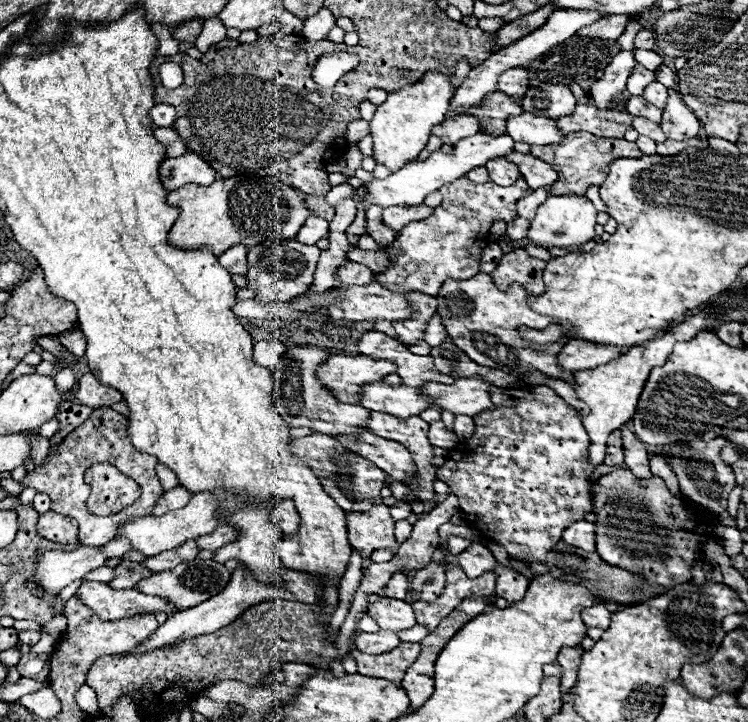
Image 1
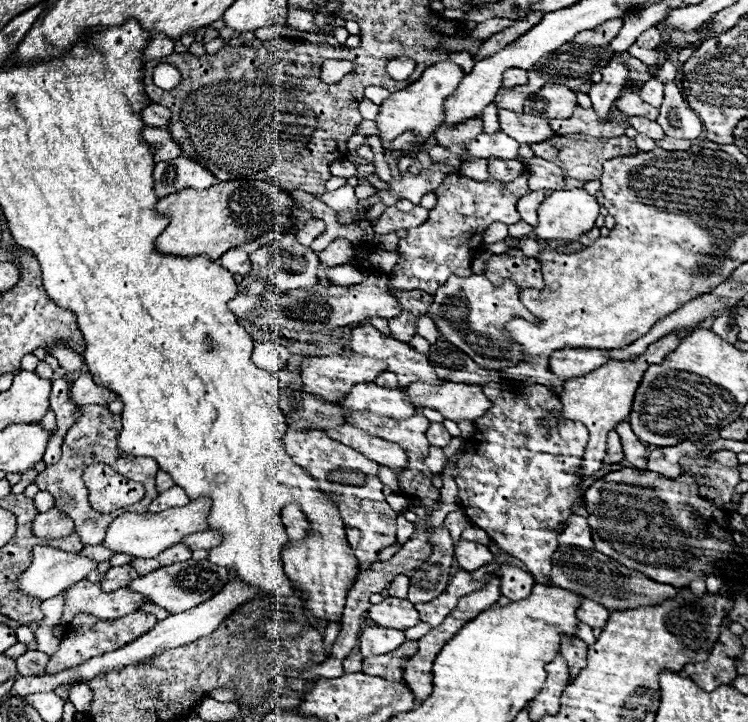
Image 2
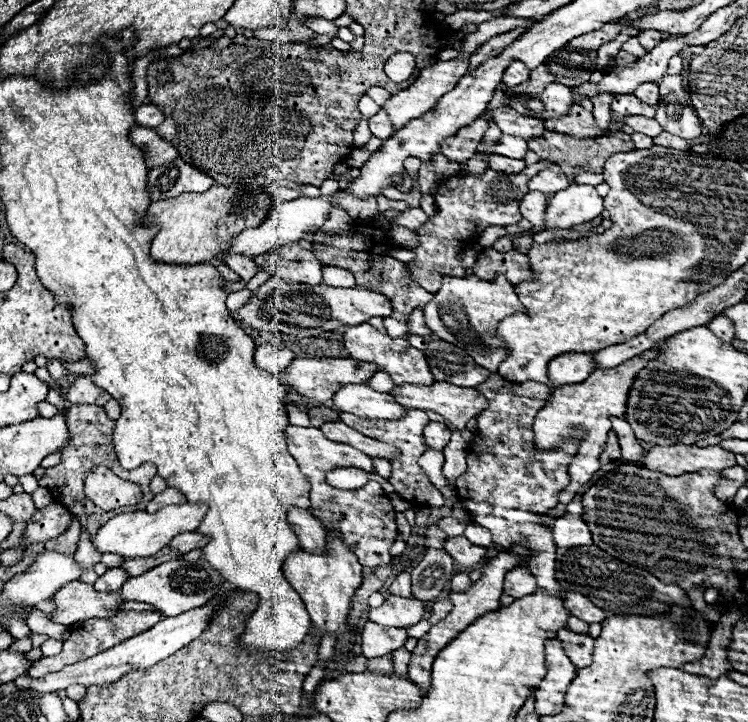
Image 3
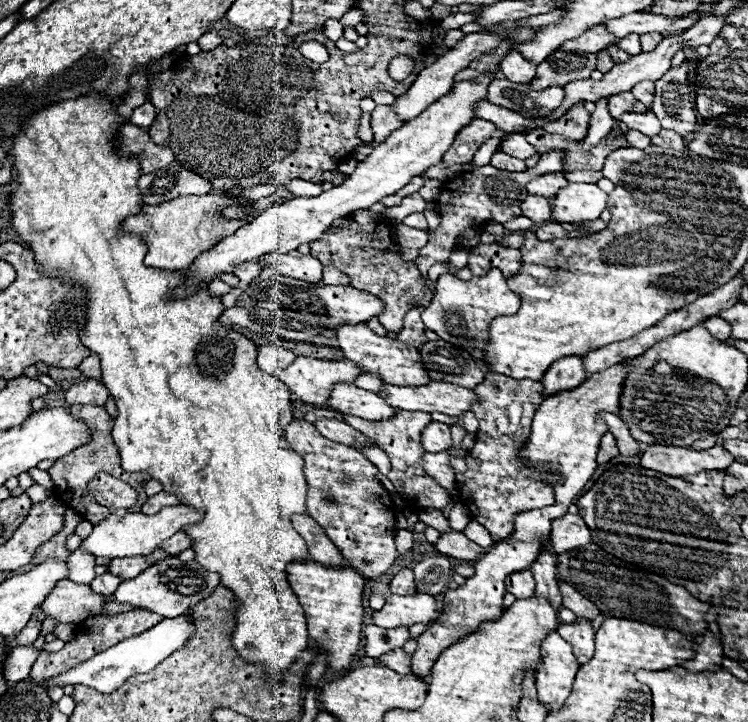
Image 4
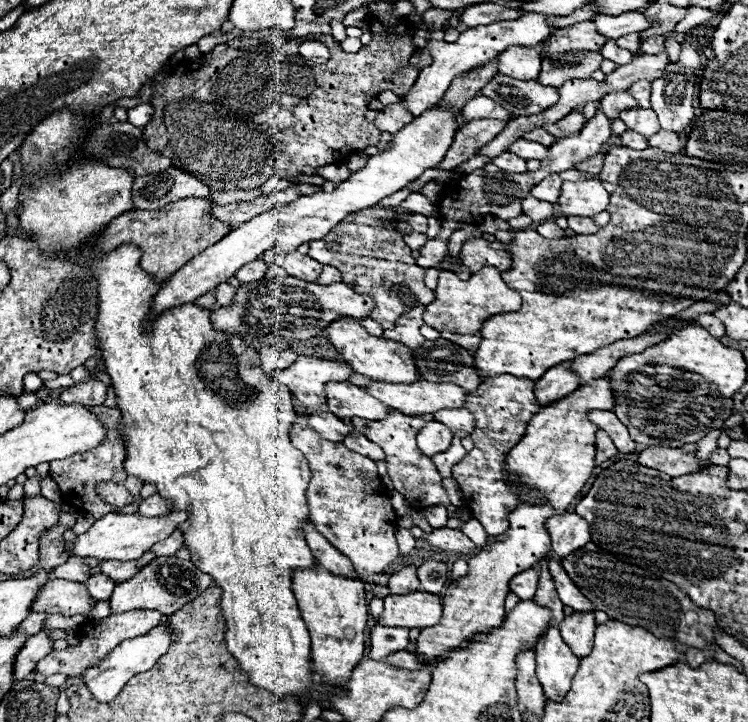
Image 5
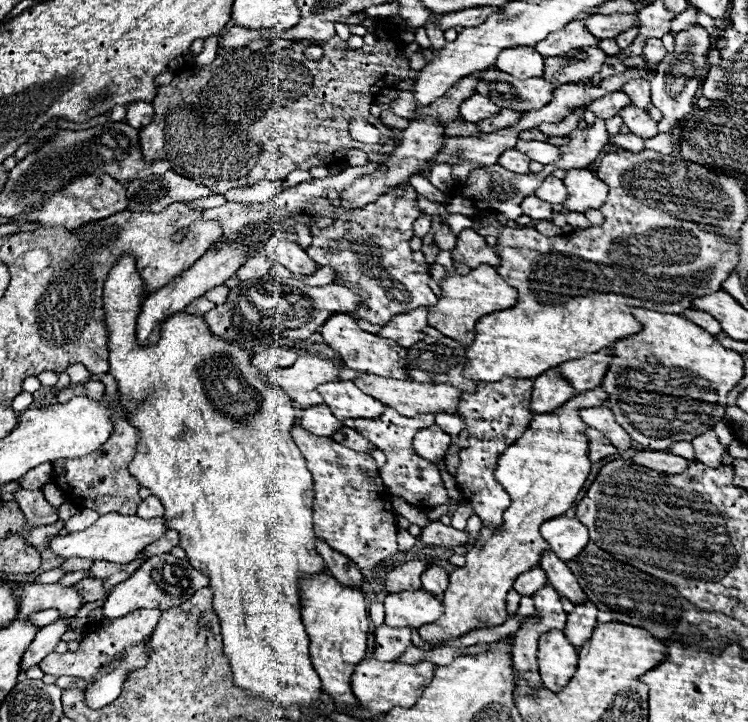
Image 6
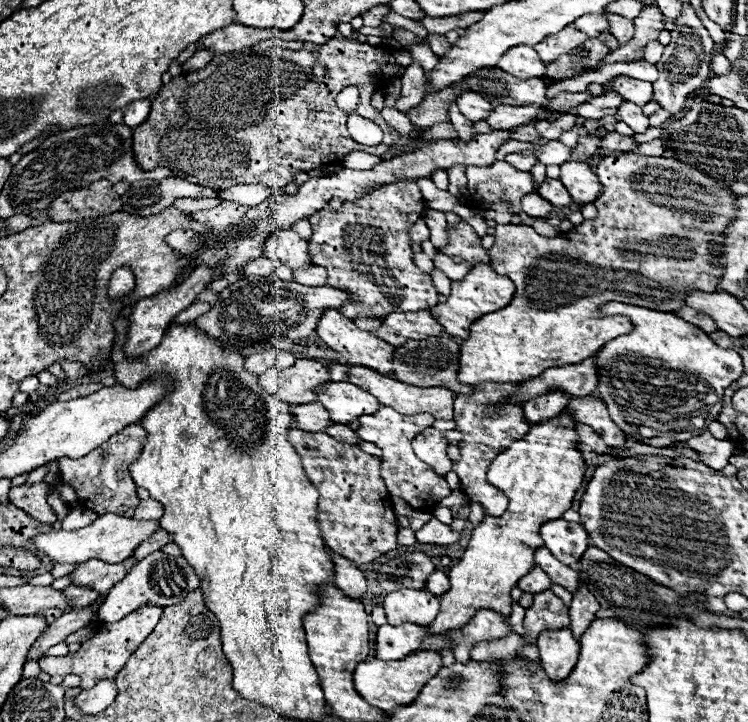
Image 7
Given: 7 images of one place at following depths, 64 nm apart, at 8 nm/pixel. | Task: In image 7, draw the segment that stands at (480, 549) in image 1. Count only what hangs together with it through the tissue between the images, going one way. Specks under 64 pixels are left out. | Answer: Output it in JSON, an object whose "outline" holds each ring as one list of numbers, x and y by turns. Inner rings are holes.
{"outline":[[432,518,430,522,426,522,418,532,416,532,418,542,422,544,440,544,440,546,448,546,460,540,460,534,452,532,452,528,448,524,442,524,440,520]]}

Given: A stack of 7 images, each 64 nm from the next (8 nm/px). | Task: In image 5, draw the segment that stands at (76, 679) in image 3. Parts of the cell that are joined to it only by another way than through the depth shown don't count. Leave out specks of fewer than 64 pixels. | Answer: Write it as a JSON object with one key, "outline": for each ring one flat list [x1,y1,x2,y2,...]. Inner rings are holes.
{"outline":[[160,624,160,626,156,626,152,632,140,636,140,638,132,638,132,640,126,640,126,642,122,642,120,646,116,646,116,648,98,664,98,666,108,666,108,668,104,668,102,672,98,672,98,666,94,666,94,668,92,668,88,674,84,674,82,678,86,680,86,686,90,688,90,692,96,696,98,702,112,702,112,700,120,694,122,686,124,686,132,676,136,676,136,674,140,674,140,672,146,672,148,668,154,666,154,662,168,650,170,642,172,642,170,632,166,632,164,626]]}

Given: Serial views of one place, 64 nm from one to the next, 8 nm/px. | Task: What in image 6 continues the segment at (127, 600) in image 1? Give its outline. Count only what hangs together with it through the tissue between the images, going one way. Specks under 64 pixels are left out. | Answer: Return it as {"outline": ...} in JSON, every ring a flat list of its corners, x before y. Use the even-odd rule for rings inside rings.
{"outline":[[22,584,22,588,16,588,12,592,16,596,18,602,18,614,20,618,28,618,34,612,40,610,60,610,64,616,76,616,78,610,84,606,80,594,68,586,60,586,60,584]]}

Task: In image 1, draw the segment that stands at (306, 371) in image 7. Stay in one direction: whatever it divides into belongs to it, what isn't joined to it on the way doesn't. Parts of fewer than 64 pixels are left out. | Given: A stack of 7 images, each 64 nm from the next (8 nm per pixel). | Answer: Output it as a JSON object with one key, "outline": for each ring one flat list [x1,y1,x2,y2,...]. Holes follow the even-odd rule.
{"outline":[[332,354,316,368,316,378,334,394,334,398,350,404,358,400,360,386,380,382,386,374,394,372,396,364,390,360,376,360,364,354]]}

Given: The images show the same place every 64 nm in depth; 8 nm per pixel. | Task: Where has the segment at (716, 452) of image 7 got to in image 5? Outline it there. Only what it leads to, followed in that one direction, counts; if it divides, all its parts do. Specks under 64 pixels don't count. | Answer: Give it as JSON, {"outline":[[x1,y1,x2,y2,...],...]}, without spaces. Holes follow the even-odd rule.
{"outline":[[712,430,710,434,706,434,704,438,700,438,698,442,696,442,696,446,698,446,698,450,696,450,696,456,702,460,702,462,706,462,708,458,710,458,710,454,712,454,712,450,716,450,718,448,718,436,720,436,720,430]]}

